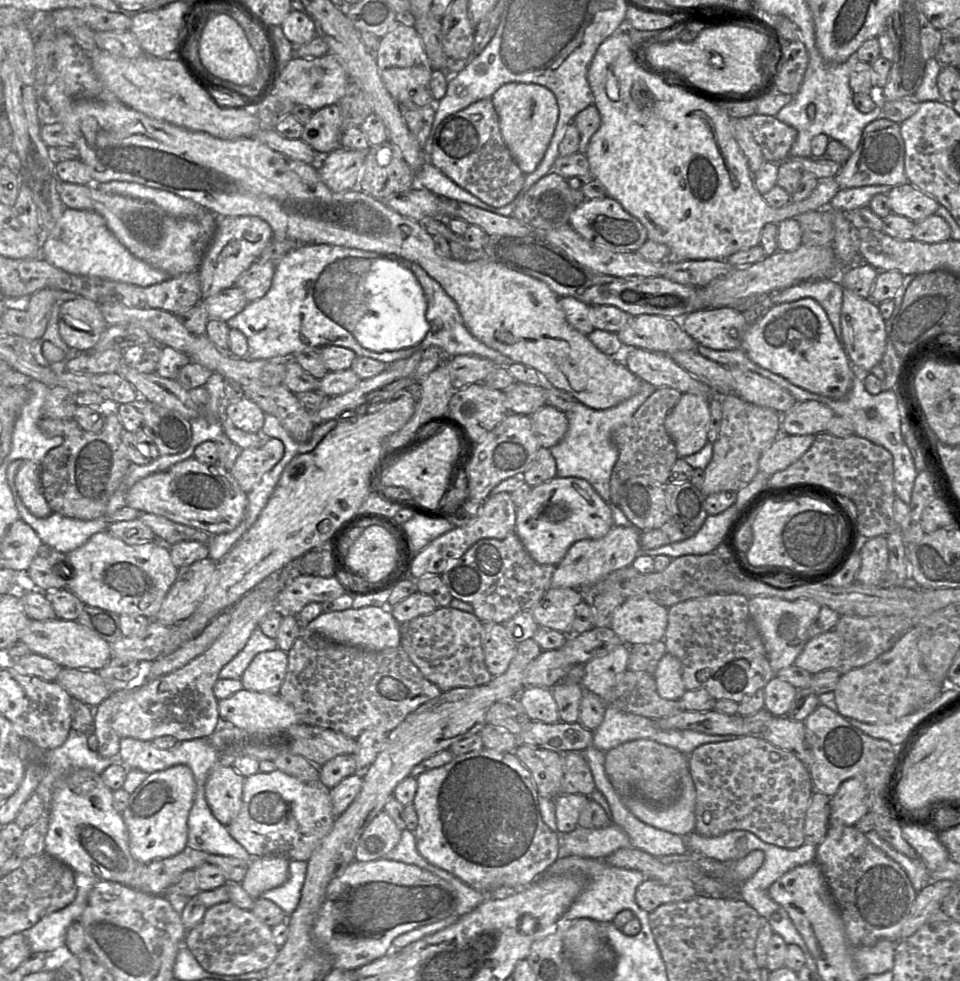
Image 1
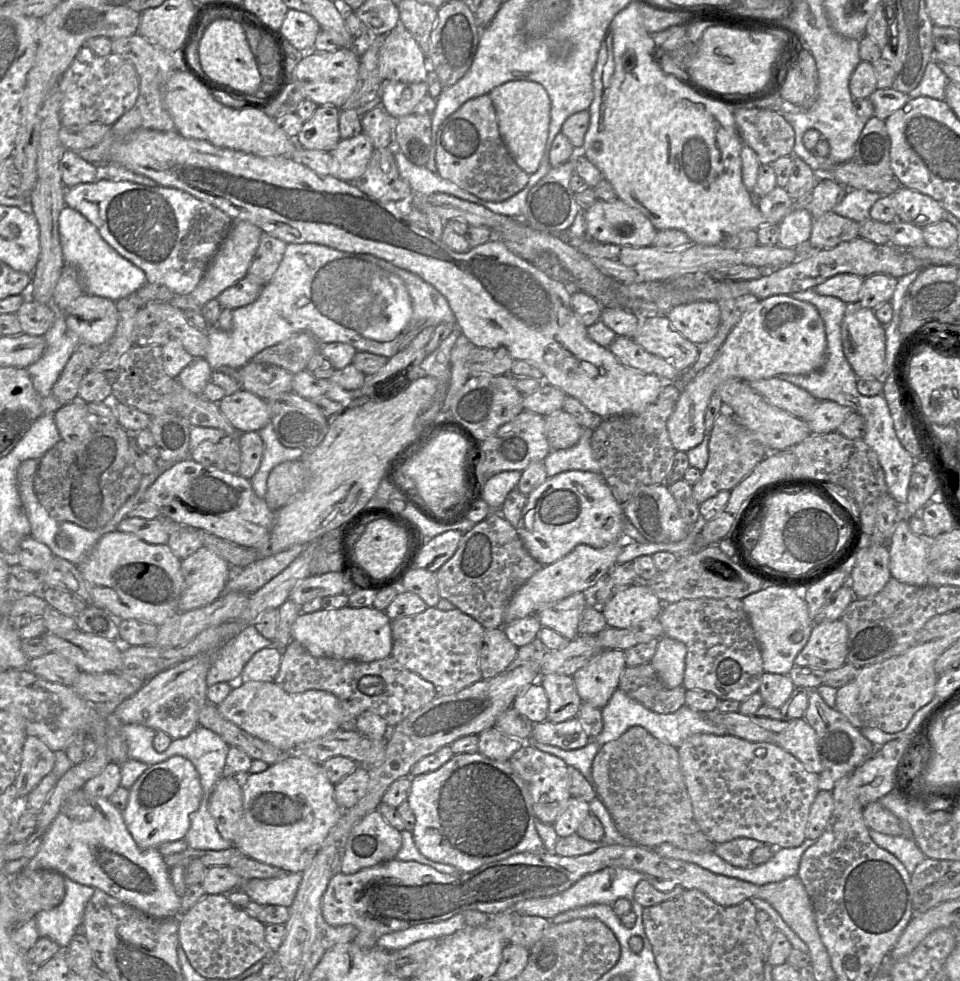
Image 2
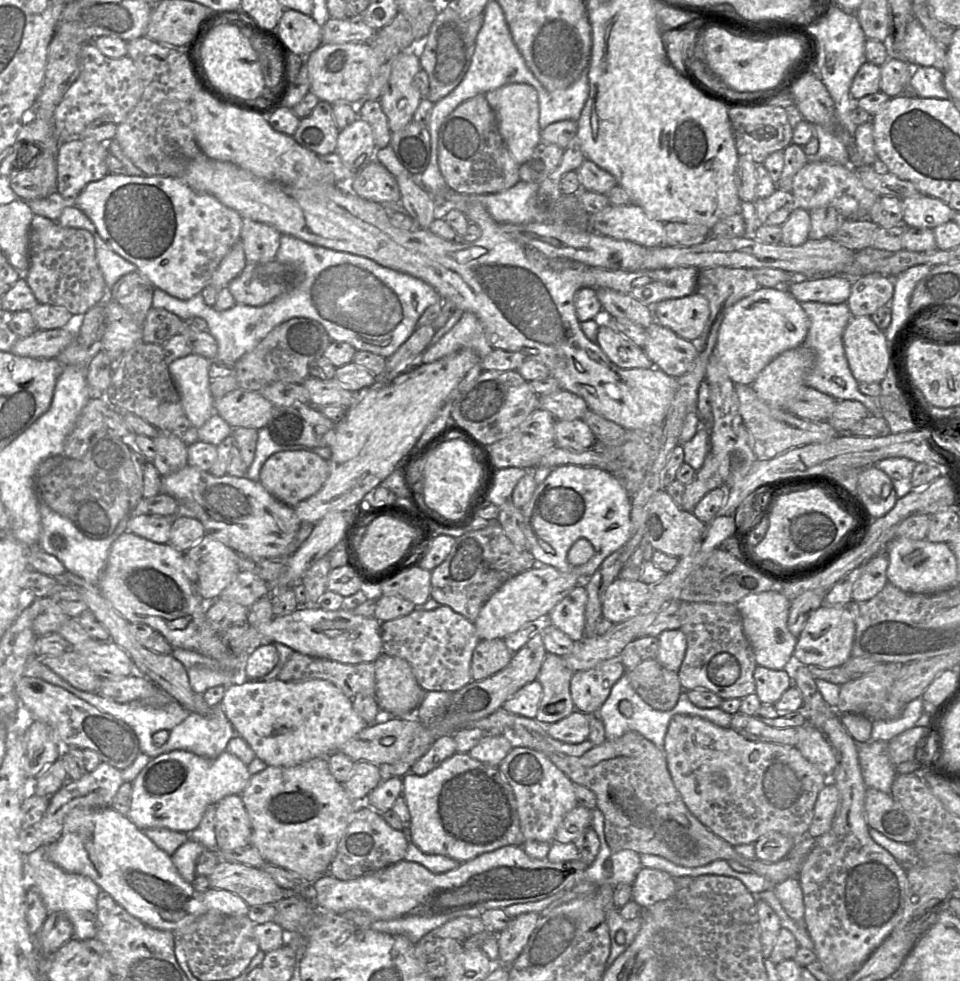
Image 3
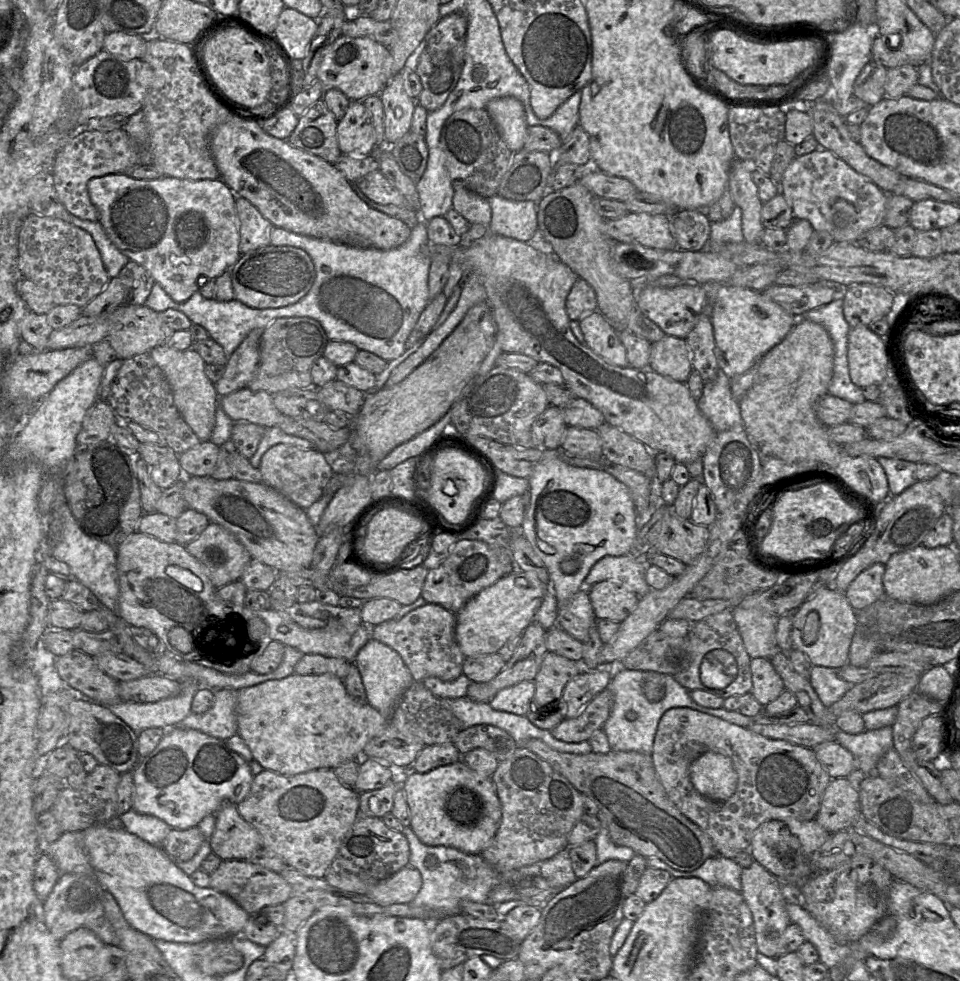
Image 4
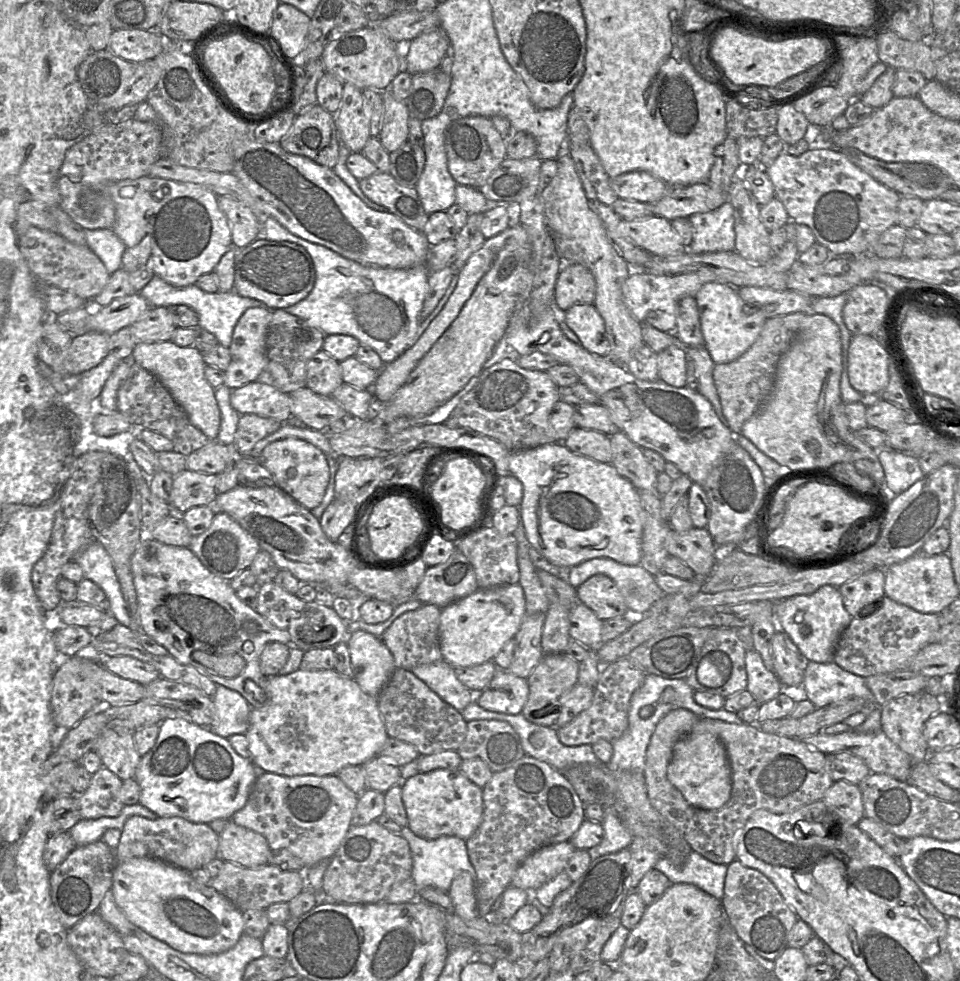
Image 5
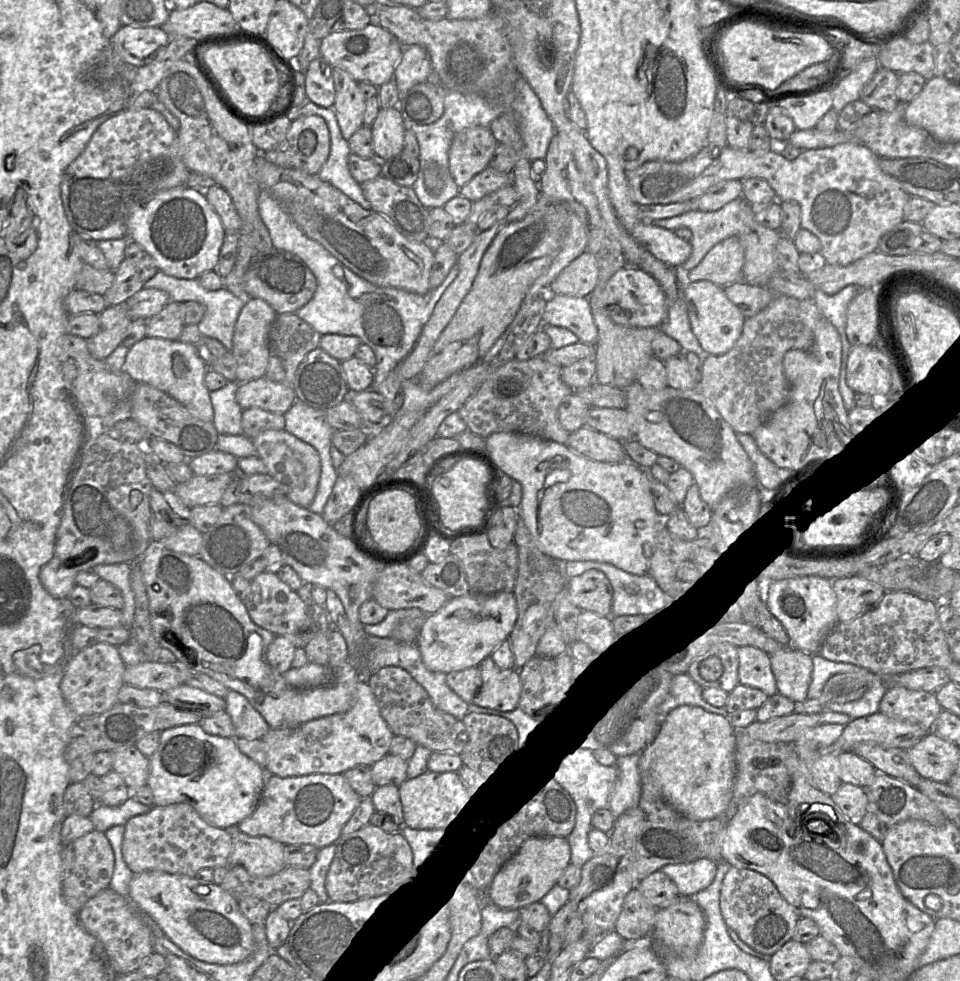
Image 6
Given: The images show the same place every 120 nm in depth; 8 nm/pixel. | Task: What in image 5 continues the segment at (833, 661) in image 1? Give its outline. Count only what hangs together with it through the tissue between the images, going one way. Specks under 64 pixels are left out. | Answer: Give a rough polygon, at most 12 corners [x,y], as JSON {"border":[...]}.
{"border":[[839,589],[776,602],[774,618],[805,660],[833,662],[852,620]]}

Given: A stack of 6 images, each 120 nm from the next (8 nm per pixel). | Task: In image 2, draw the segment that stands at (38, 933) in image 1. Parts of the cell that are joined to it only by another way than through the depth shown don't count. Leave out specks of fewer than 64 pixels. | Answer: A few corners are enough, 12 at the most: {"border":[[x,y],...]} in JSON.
{"border":[[65,877],[61,904],[35,917],[39,938],[66,949],[94,887]]}

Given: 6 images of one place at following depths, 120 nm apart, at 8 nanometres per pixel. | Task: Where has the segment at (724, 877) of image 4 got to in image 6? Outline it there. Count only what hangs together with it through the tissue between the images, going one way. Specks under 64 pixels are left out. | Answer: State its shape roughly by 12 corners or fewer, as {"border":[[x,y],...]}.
{"border":[[700,858],[660,870],[680,896],[711,885],[717,862]]}

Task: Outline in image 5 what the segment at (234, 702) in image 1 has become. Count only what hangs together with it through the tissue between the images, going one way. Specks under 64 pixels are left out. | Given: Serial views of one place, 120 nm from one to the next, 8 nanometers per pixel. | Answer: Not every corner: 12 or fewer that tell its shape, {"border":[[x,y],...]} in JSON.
{"border":[[335,669],[268,676],[245,733],[265,772],[327,776],[388,739]]}

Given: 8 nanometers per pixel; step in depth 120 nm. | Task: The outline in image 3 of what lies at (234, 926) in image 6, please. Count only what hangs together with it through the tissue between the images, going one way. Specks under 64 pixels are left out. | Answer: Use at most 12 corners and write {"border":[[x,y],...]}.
{"border":[[112,807],[75,809],[48,859],[145,925],[179,932],[238,895],[197,892]]}

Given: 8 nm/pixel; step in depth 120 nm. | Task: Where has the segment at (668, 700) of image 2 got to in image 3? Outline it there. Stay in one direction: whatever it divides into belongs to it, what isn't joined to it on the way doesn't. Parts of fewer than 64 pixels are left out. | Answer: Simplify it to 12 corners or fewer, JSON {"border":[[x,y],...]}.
{"border":[[656,659],[626,674],[656,710],[673,709],[683,690],[677,672]]}

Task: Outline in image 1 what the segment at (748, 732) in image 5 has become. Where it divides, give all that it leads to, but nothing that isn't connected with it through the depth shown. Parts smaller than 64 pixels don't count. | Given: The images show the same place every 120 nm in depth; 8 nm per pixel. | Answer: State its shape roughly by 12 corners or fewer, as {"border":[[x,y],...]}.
{"border":[[760,736],[688,755],[695,832],[797,849],[814,793]]}

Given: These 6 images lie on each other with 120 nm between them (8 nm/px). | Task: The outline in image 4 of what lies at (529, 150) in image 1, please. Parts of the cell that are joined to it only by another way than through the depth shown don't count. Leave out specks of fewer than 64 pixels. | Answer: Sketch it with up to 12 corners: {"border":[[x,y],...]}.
{"border":[[514,97],[486,110],[508,148],[523,150],[528,125]]}

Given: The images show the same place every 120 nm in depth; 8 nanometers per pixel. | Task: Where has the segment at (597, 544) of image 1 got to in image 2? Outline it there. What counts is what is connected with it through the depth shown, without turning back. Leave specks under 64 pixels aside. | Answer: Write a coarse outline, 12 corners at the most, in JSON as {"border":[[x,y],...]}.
{"border":[[622,542],[577,545],[511,598],[504,624],[591,588],[617,564]]}

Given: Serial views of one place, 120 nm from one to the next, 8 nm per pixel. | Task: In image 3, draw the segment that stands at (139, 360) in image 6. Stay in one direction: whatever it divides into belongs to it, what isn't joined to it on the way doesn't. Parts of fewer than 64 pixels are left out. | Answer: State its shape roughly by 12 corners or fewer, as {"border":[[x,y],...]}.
{"border":[[191,353],[168,364],[197,429],[215,412],[210,361]]}

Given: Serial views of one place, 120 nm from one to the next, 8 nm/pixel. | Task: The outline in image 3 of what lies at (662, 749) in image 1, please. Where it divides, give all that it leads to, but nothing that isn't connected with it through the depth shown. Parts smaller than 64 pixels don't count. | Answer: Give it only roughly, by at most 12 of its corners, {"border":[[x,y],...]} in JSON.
{"border":[[522,725],[595,794],[612,851],[683,867],[738,856],[689,811],[664,751],[640,733],[576,757]]}

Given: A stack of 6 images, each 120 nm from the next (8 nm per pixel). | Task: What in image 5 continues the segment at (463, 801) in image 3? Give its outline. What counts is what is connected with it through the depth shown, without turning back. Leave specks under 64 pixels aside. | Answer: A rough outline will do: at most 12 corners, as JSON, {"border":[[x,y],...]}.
{"border":[[459,769],[402,781],[412,832],[464,841],[483,816],[482,788]]}

